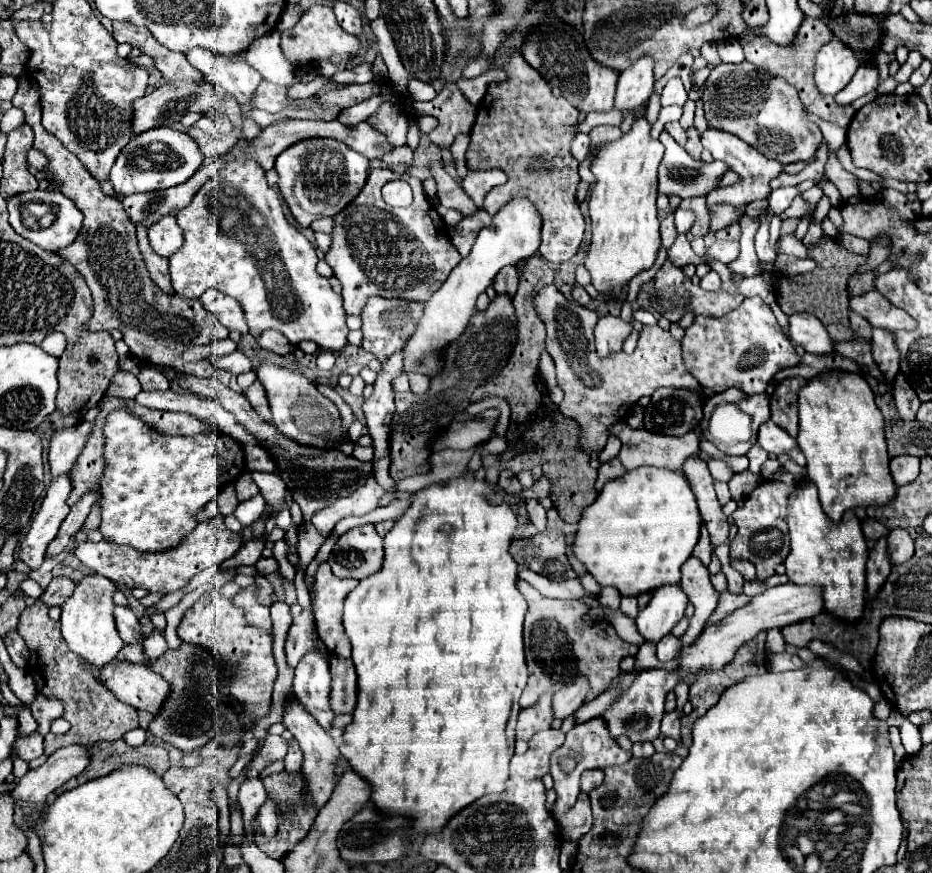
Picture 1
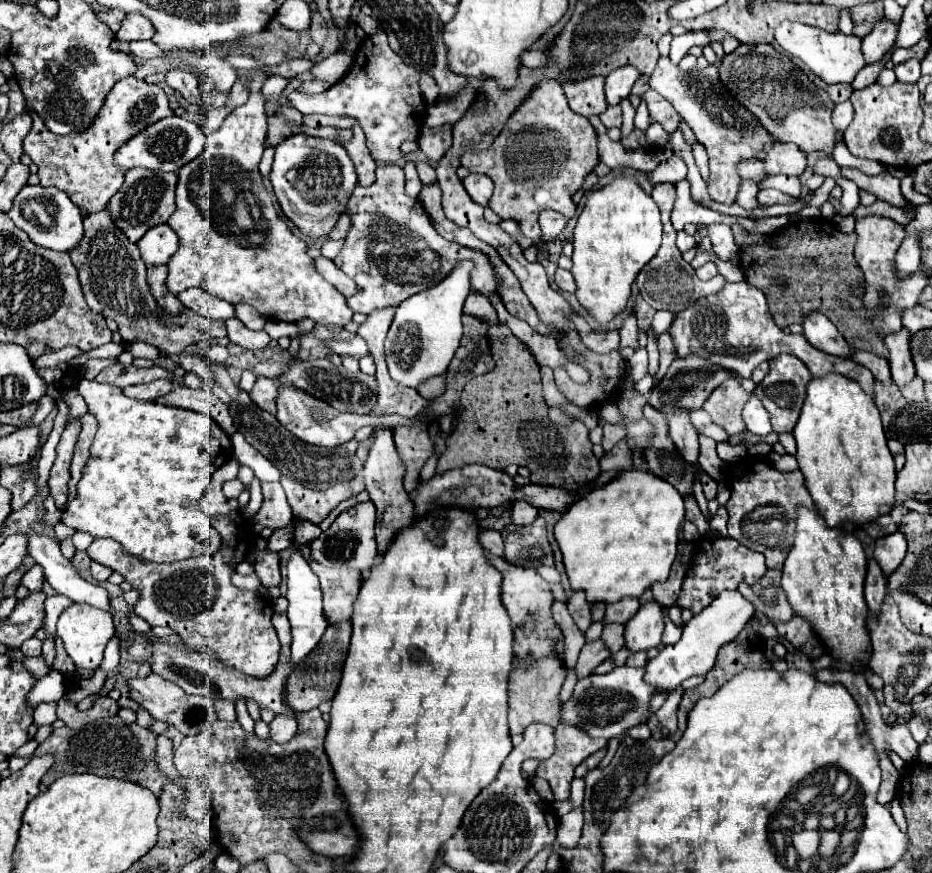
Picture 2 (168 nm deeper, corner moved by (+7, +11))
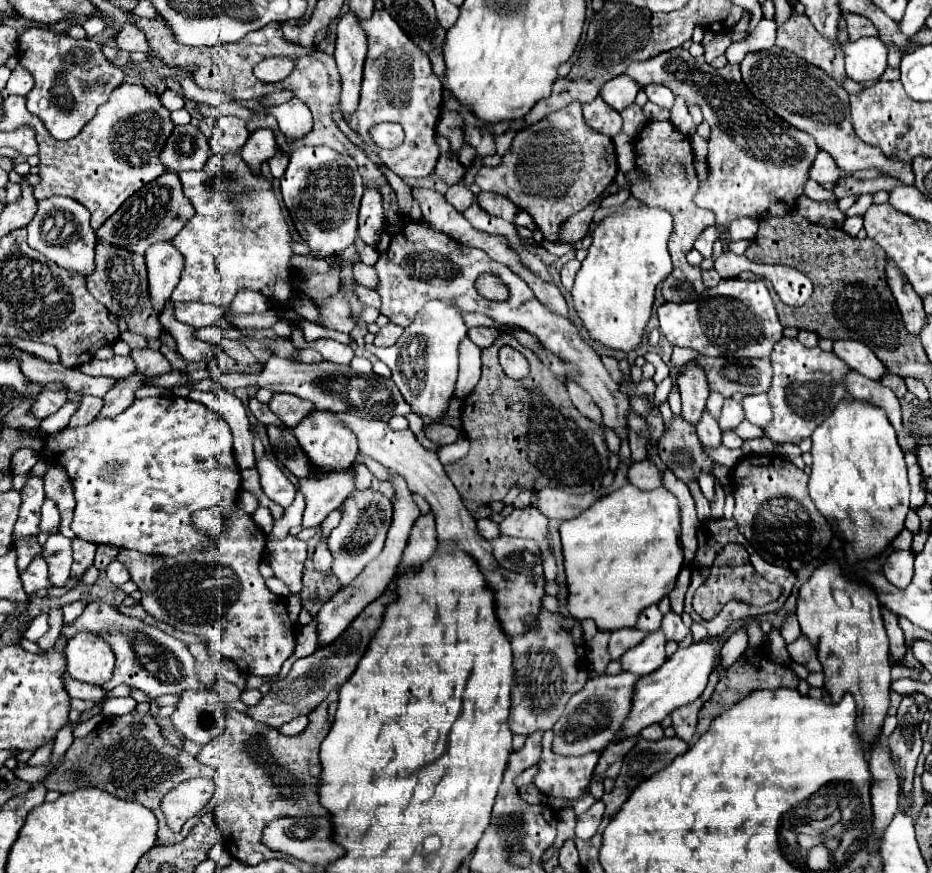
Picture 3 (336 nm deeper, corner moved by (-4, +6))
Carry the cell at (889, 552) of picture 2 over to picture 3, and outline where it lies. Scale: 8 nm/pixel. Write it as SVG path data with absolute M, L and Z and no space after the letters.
M892 551L884 563L886 579L896 587L906 587L914 575L914 553L912 551Z

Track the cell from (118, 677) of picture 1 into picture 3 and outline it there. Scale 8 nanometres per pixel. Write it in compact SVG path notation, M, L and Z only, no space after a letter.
M184 691L176 703L176 711L170 715L174 729L198 745L206 745L214 737L222 735L224 719L226 719L226 707L216 691Z

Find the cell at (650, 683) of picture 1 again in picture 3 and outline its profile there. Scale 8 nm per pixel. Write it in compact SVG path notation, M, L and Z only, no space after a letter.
M634 673L620 675L594 675L588 683L572 695L554 731L554 751L562 755L584 755L590 751L602 751L608 743L614 743L622 733L622 723L632 709L634 687L640 677Z

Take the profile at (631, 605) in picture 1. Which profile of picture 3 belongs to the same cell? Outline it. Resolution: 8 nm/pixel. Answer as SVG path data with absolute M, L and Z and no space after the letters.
M650 605L650 607L646 607L646 609L638 615L638 621L636 621L634 629L650 633L650 631L654 631L654 629L660 627L660 621L662 621L662 613L658 611L656 605Z

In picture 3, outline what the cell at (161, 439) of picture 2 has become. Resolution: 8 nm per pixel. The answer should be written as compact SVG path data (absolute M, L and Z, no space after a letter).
M170 395L170 399L136 399L126 411L112 419L94 419L86 427L62 429L62 433L50 435L44 455L48 461L56 455L56 461L66 467L74 483L74 535L96 545L114 545L118 549L136 549L144 555L162 557L204 553L210 551L216 541L194 525L194 511L218 507L222 519L228 519L230 511L236 509L240 469L232 453L230 427L222 423L214 411L192 399L176 395Z

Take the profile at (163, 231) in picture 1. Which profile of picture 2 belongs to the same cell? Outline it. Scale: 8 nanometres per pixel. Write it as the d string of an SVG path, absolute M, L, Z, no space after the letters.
M159 224L137 242L141 250L141 258L147 266L167 264L177 250L177 236L167 224Z

